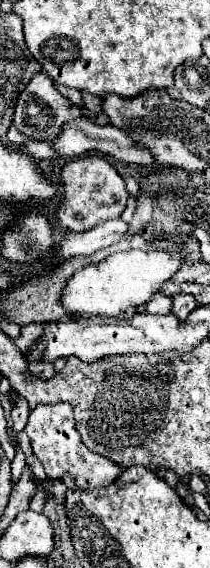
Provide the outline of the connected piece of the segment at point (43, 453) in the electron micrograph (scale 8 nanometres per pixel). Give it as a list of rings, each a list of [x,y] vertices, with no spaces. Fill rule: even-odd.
[[[47,404],[35,408],[35,414],[29,414],[29,422],[25,426],[27,436],[31,438],[33,452],[37,460],[43,464],[47,478],[57,480],[61,476],[71,476],[75,480],[75,486],[81,490],[95,490],[105,488],[117,480],[121,474],[121,468],[117,464],[111,464],[111,460],[103,456],[95,456],[95,452],[87,452],[87,446],[79,440],[79,432],[75,430],[75,420],[69,404]]]

